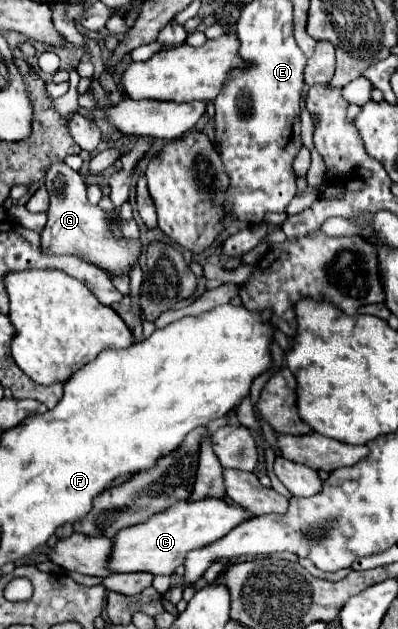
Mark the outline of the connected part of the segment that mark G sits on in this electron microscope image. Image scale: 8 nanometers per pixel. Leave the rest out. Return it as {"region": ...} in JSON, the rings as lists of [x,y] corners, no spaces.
{"region":[[[54,163],[46,173],[44,185],[50,193],[50,209],[48,223],[40,233],[42,249],[52,255],[82,257],[82,261],[100,267],[108,275],[128,275],[132,265],[136,265],[140,259],[142,243],[124,237],[122,239],[114,237],[108,213],[88,201],[86,183],[82,181],[82,177],[76,171],[72,171],[66,163]]]}

